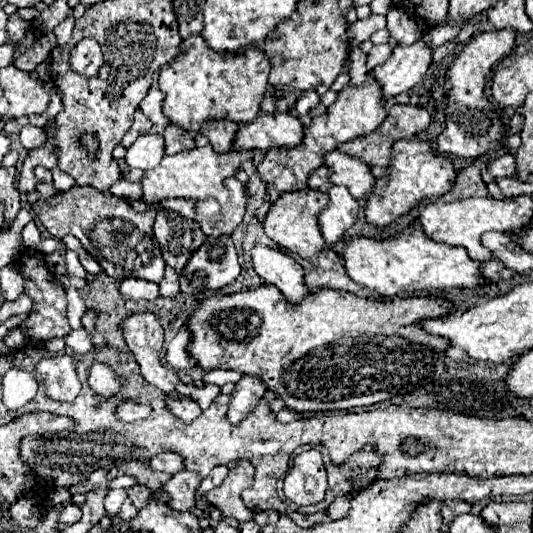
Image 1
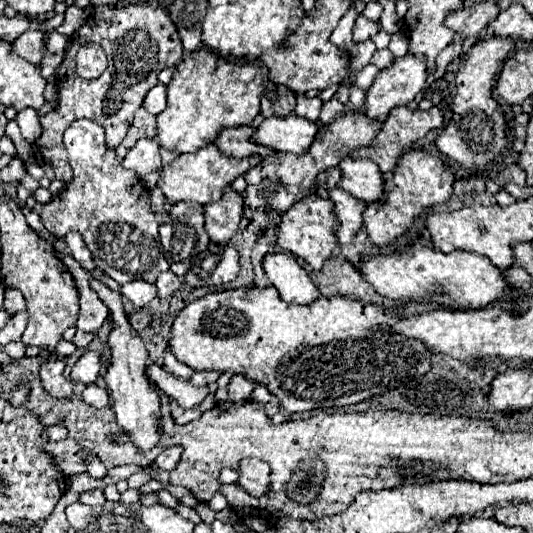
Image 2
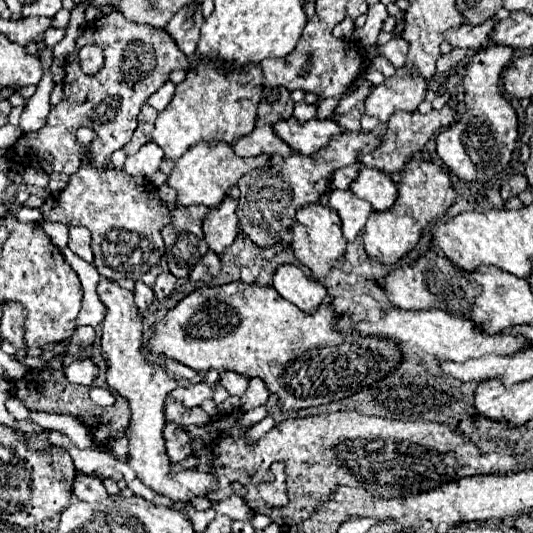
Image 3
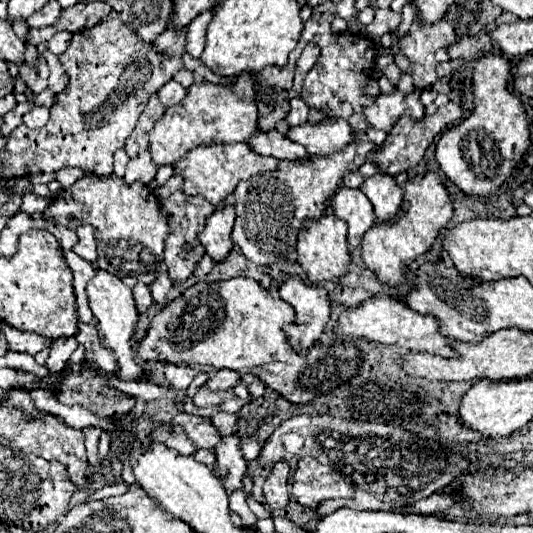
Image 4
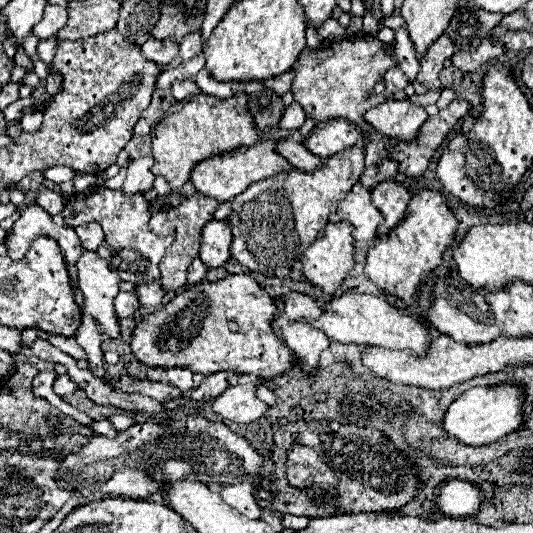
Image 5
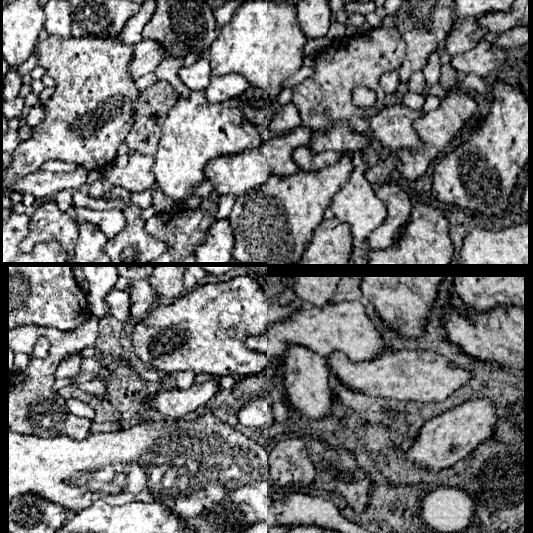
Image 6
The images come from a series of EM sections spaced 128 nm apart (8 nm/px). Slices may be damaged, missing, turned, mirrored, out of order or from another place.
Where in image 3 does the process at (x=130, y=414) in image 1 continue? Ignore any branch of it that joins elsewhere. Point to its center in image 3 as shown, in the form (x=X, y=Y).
(x=147, y=387)

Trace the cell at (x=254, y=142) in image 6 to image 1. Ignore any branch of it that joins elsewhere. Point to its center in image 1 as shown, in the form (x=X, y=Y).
(x=200, y=86)

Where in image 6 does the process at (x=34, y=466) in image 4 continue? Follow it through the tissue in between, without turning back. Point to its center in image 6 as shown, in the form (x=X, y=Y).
(x=34, y=522)

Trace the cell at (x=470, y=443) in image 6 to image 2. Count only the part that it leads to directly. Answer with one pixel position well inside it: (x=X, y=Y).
(x=517, y=390)

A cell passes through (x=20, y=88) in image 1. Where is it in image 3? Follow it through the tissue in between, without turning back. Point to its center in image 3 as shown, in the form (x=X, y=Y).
(x=8, y=64)

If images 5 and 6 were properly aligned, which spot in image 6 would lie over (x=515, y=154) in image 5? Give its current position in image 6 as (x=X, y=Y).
(x=510, y=151)

